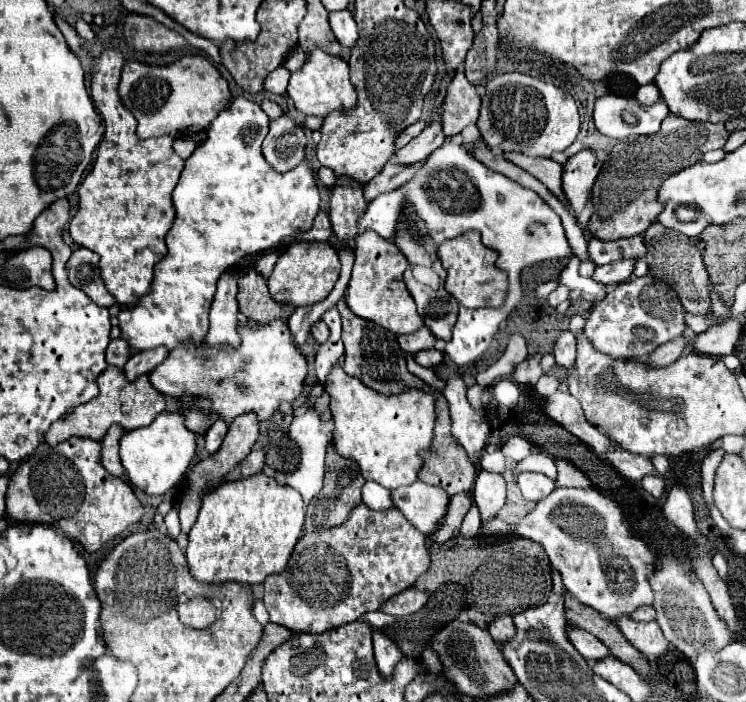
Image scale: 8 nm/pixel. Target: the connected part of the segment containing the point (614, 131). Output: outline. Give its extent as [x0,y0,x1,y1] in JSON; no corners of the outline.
[594,94,670,138]

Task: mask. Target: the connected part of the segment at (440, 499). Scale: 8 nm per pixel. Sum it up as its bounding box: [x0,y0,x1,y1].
[390,480,448,534]

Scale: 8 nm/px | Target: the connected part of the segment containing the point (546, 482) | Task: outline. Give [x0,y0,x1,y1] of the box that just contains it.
[518,472,556,502]

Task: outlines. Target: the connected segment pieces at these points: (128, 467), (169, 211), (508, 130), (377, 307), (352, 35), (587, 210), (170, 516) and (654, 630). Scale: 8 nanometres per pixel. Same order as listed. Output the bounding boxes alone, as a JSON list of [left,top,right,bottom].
[[120,412,198,496],[70,50,184,304],[478,72,580,158],[344,230,422,334],[330,10,360,48],[562,150,600,232],[164,508,180,540],[616,616,670,656]]

